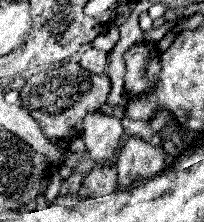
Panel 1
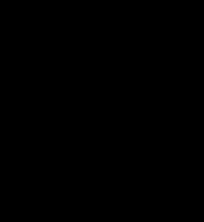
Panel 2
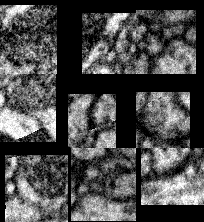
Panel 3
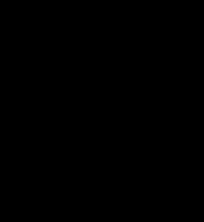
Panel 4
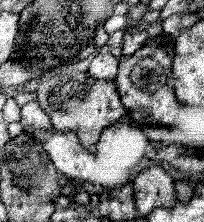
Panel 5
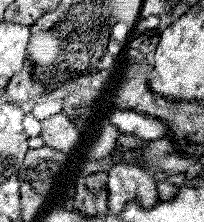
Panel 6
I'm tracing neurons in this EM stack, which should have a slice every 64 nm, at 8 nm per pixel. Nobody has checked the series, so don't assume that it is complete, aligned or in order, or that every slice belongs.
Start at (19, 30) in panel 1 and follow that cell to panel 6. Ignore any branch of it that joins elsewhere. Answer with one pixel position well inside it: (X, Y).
(7, 47)

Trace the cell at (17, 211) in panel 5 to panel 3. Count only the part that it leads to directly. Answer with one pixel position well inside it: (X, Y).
(46, 177)

